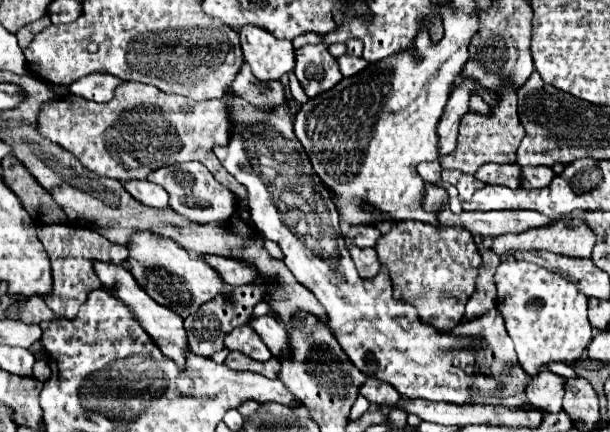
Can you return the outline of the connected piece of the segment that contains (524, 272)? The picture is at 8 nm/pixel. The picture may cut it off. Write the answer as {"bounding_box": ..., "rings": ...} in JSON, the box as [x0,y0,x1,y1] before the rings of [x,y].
{"bounding_box":[494,258,592,376],"rings":[[[504,258],[494,274],[498,298],[496,308],[504,318],[510,338],[516,342],[516,354],[522,368],[534,376],[548,362],[578,360],[592,340],[588,322],[588,298],[568,278],[536,266],[526,260]]]}

